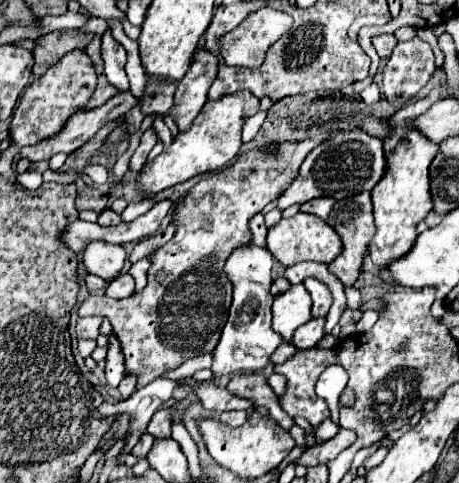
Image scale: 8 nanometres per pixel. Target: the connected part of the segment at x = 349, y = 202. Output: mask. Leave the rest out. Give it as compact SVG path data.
M363 192L359 196L351 196L351 198L335 202L335 206L333 206L333 210L331 210L329 218L327 218L327 224L343 240L343 252L341 252L339 258L335 258L329 264L329 272L335 274L343 282L343 286L353 286L355 280L359 278L359 268L361 268L363 256L367 254L367 244L371 242L371 236L375 234L373 208L371 208L371 196L369 196L369 192Z

